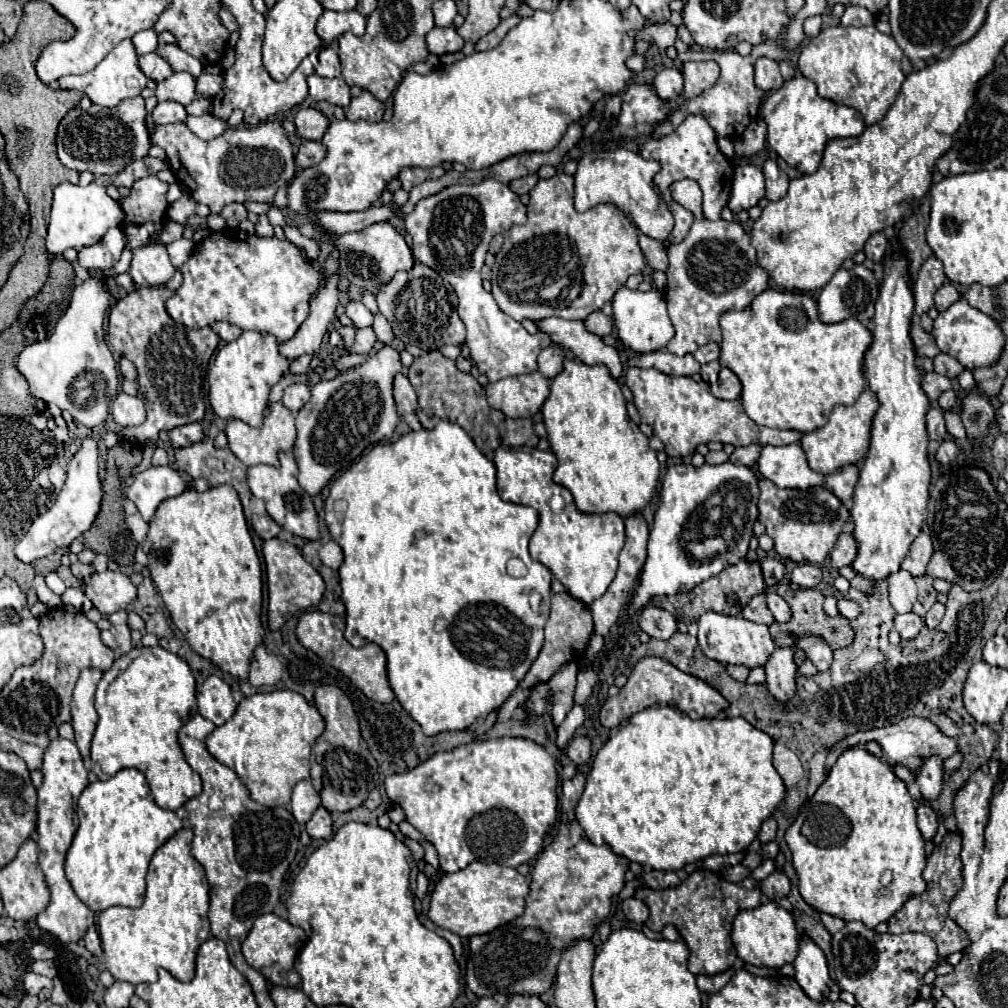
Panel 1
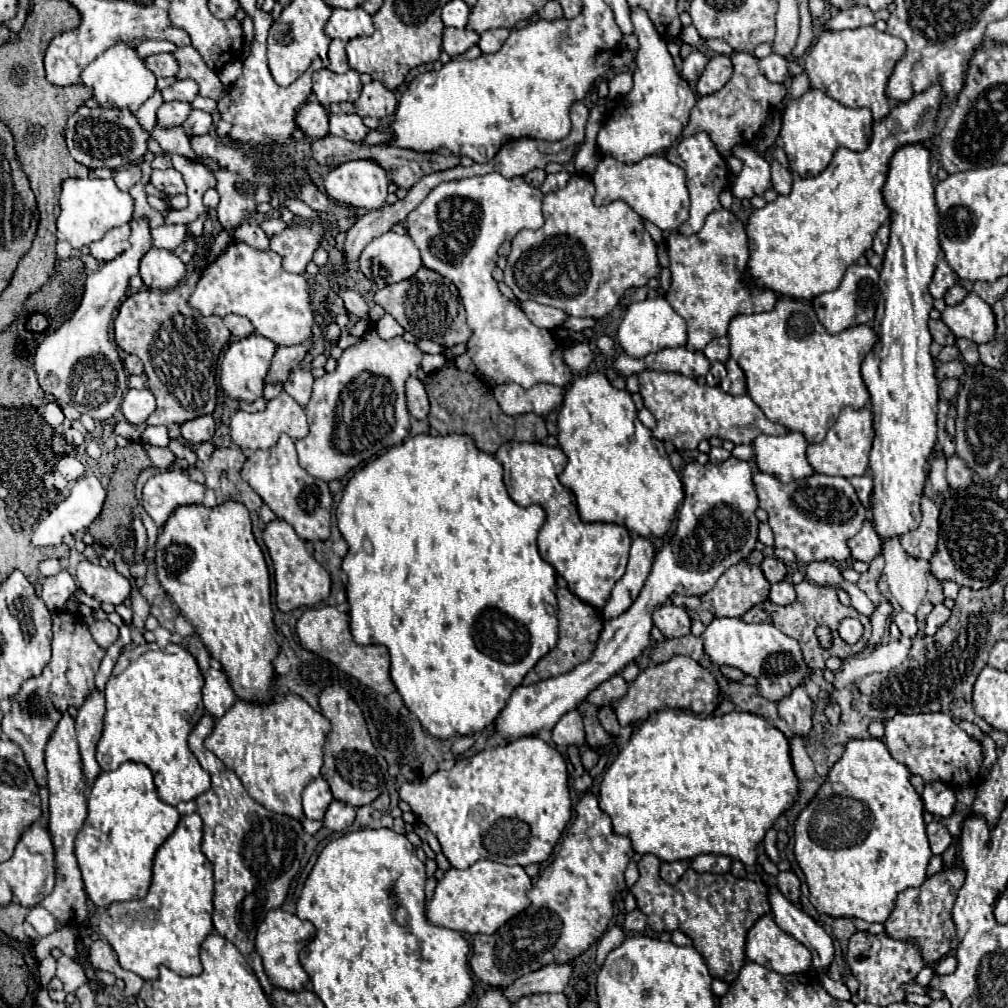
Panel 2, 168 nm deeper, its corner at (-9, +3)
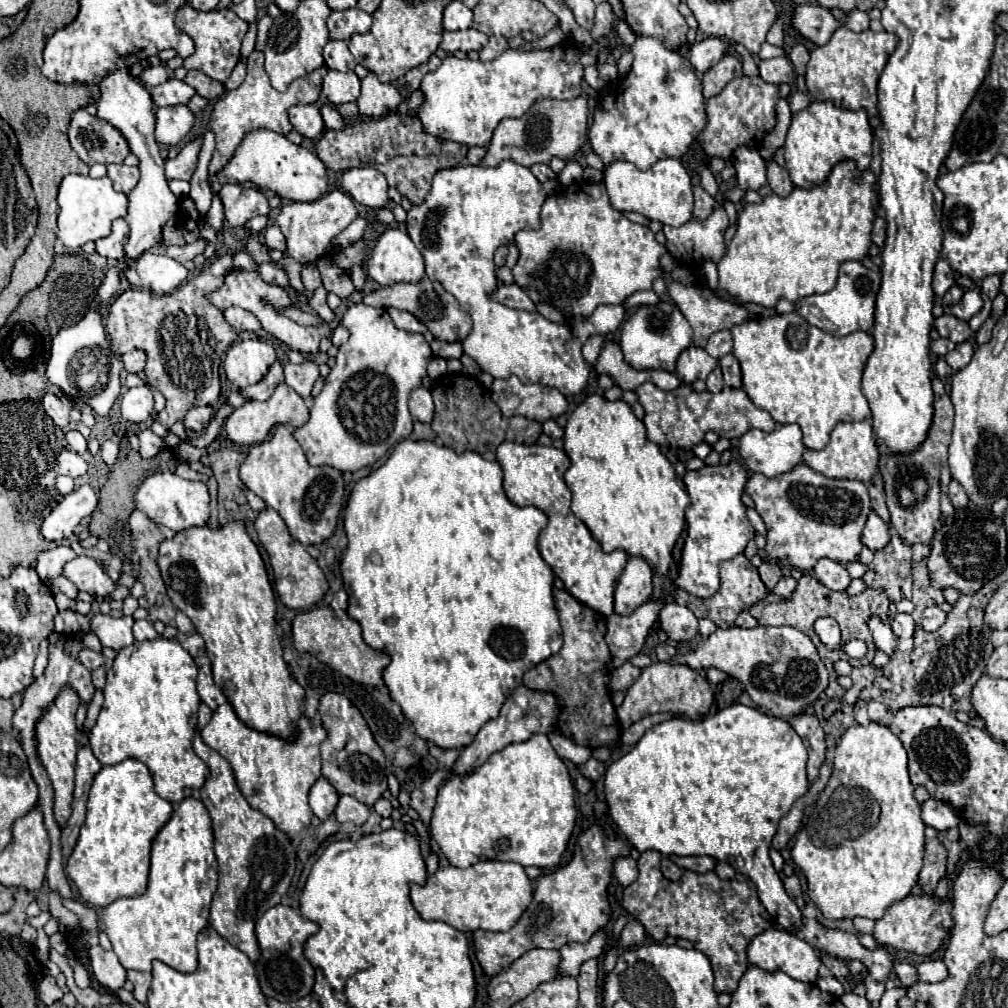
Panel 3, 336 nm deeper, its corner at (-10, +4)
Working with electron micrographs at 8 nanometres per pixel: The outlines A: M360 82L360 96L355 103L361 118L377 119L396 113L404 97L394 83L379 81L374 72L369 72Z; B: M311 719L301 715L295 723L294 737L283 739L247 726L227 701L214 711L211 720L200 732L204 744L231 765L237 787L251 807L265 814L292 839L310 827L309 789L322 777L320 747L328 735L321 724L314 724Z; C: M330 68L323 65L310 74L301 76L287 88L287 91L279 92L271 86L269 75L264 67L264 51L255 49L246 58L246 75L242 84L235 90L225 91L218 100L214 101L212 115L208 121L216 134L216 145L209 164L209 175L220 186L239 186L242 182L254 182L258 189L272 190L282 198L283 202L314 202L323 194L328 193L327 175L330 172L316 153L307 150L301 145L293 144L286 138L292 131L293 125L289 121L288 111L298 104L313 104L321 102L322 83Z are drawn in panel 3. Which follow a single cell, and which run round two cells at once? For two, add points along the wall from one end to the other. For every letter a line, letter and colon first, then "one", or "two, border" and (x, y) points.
A: one
B: one
C: two, border (285, 137), (270, 129), (251, 131), (236, 147), (232, 156), (214, 178)

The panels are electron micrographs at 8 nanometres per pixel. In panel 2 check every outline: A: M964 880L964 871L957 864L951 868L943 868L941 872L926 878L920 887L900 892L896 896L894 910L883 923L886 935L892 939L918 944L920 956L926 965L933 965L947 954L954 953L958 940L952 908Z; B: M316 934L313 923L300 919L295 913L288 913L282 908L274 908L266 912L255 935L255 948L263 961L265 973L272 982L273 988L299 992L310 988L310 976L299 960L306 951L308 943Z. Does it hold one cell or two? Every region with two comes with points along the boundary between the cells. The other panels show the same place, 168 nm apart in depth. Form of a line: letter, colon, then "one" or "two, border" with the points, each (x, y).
A: one
B: one

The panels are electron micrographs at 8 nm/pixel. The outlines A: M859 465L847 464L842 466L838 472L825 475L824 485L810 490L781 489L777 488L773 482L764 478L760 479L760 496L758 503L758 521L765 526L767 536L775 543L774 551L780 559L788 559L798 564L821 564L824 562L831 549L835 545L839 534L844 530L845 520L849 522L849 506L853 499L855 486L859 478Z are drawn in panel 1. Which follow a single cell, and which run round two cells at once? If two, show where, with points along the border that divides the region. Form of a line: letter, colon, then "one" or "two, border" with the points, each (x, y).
A: two, border (824, 485), (836, 495), (848, 506)

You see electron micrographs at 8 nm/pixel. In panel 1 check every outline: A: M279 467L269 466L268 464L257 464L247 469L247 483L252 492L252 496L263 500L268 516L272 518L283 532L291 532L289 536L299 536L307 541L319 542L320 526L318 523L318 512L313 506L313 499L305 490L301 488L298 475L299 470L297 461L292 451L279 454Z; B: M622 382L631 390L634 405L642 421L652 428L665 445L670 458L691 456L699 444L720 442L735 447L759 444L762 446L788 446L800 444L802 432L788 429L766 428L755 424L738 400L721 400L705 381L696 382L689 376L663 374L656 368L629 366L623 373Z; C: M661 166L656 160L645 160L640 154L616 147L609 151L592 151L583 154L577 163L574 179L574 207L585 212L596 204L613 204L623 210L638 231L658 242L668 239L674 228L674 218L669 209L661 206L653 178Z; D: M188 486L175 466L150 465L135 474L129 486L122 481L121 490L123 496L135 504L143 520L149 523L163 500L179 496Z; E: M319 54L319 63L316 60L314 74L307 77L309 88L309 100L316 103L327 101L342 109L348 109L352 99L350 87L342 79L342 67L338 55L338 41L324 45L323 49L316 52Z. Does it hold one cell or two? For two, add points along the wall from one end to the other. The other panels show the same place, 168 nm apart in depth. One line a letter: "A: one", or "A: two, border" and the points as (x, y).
A: one
B: one
C: one
D: one
E: two, border (315, 73), (323, 77), (341, 77)

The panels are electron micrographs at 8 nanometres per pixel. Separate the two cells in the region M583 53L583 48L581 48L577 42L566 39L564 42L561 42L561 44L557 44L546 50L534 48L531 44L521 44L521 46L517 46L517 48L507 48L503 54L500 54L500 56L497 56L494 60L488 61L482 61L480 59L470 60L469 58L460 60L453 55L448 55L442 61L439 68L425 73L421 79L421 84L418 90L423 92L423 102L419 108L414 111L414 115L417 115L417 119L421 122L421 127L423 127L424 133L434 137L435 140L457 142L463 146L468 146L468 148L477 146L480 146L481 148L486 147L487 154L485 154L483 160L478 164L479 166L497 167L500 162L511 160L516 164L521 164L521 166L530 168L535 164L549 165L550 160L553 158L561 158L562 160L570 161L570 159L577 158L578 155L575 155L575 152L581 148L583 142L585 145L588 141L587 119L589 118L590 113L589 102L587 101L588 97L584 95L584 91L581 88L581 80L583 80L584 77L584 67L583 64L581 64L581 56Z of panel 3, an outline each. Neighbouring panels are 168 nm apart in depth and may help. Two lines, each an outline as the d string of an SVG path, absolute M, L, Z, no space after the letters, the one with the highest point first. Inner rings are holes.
M566 39L546 50L534 48L531 44L521 44L517 48L507 48L503 54L494 60L482 61L465 58L460 60L448 55L439 68L425 73L418 90L423 92L423 102L414 111L421 122L424 133L435 140L457 142L463 146L485 148L491 142L495 127L505 118L521 118L527 114L536 102L545 99L568 100L584 95L581 80L583 80L583 64L581 56L584 51L577 42Z
M586 95L568 100L545 99L536 102L535 106L521 118L505 118L495 127L491 142L486 146L483 160L478 164L484 167L497 167L504 160L511 160L530 168L535 164L547 164L553 158L565 161L577 158L575 152L581 144L588 141L589 102Z

